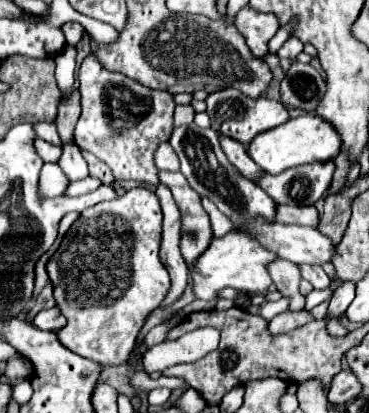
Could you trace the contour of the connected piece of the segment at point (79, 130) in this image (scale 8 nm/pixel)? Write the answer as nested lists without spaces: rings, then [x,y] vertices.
[[[93,53],[85,57],[77,77],[81,83],[79,93],[83,111],[75,127],[75,143],[105,161],[111,167],[115,181],[139,179],[159,185],[153,153],[159,143],[169,141],[171,137],[175,109],[173,95],[147,89],[121,73],[101,69]]]

